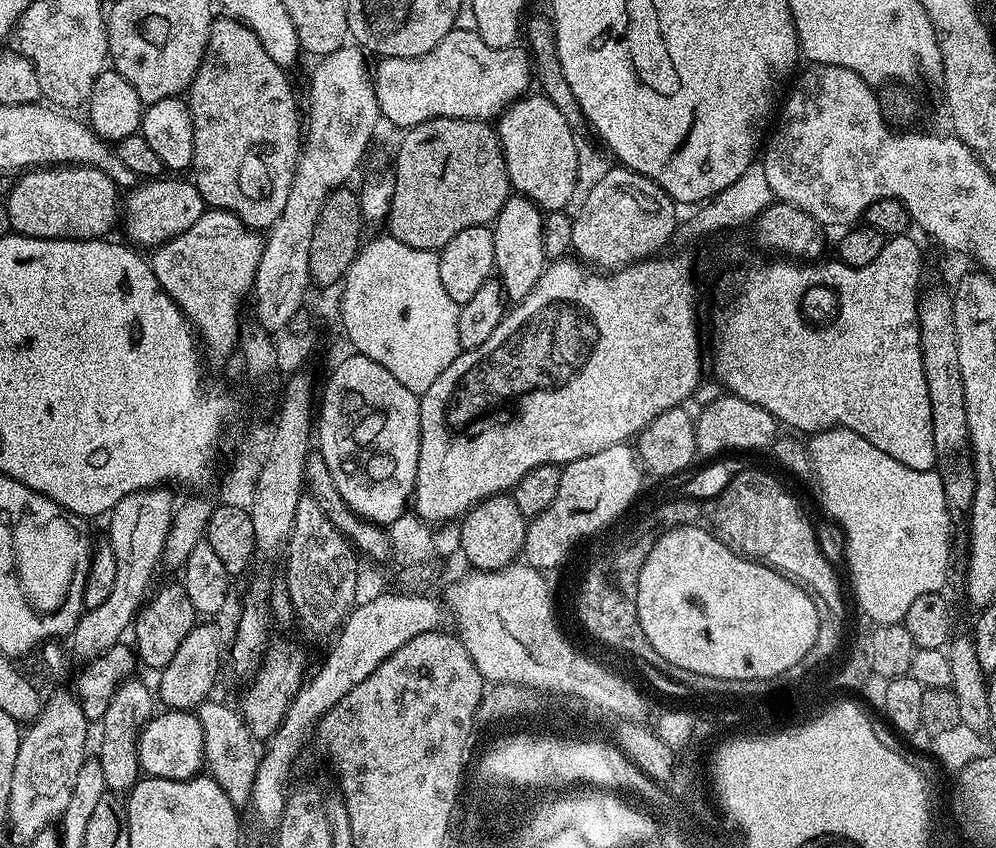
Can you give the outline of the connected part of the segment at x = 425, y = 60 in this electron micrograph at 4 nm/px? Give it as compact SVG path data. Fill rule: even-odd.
M463 26L453 28L450 34L446 34L446 38L442 38L442 42L438 42L438 46L434 46L434 50L430 50L418 58L386 56L379 61L380 65L377 68L375 65L376 97L381 117L385 121L389 120L390 123L397 124L400 130L407 130L427 120L443 116L488 122L499 117L505 108L510 107L515 100L519 100L521 96L525 95L531 89L528 88L531 84L533 87L532 57L523 47L486 46L480 33L471 27L468 28L463 28Z

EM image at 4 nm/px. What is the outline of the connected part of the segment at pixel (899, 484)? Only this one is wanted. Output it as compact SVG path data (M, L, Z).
M828 428L824 432L817 432L807 441L808 453L812 459L812 471L814 480L820 483L820 500L824 503L824 508L840 523L840 528L844 531L844 540L848 543L848 572L852 575L851 587L860 593L860 600L863 601L863 608L867 608L869 613L875 617L875 621L880 624L899 624L903 621L906 610L922 594L941 591L948 580L948 563L952 560L952 523L954 517L948 510L946 502L946 490L942 490L942 478L939 472L933 470L910 470L910 466L902 466L890 454L882 454L874 442L866 442L862 434L854 434L854 430L849 428Z

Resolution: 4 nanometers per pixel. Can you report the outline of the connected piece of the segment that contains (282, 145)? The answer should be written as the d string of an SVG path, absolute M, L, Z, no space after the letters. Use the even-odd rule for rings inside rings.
M231 18L217 19L212 25L208 49L200 69L186 93L186 103L194 126L194 158L191 179L209 209L234 213L247 228L267 230L286 210L286 200L302 151L302 118L292 97L289 73L266 54L262 42L246 25Z

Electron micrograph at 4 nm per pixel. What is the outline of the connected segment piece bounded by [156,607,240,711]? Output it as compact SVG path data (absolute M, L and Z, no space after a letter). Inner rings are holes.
M232 608L209 615L192 628L190 634L182 640L174 658L159 673L160 682L156 685L157 697L171 711L191 711L204 700L211 697L211 692L218 678L222 662L226 660L232 640L236 637L239 613Z

